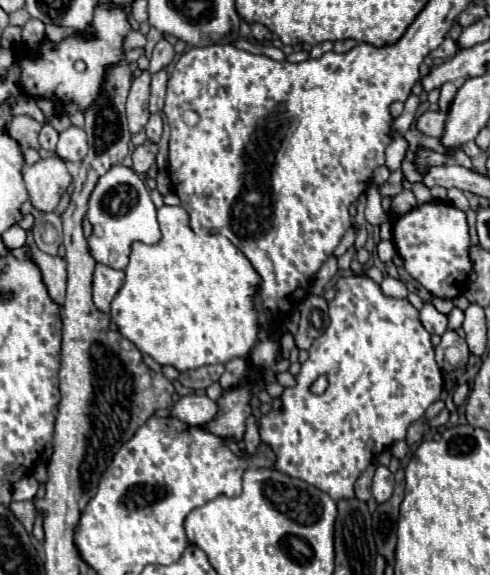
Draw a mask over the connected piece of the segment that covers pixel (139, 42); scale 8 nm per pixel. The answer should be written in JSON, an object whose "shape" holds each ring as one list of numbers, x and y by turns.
{"shape":[[129,31,125,37,123,37,123,55,133,51,133,49,139,49,145,45,145,35,141,35,139,31]]}

